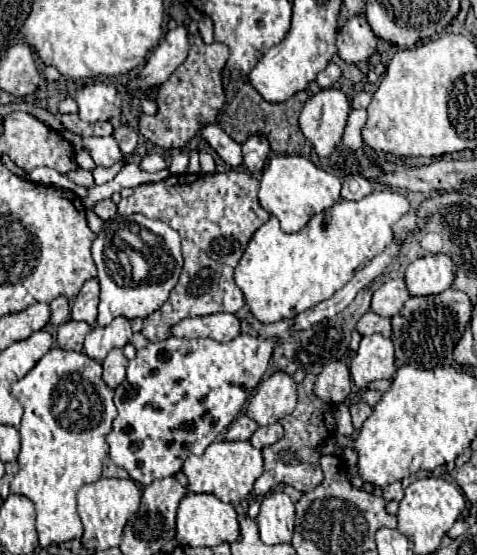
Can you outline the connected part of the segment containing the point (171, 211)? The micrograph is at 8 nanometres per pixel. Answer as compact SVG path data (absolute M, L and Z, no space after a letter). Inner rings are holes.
M226 170L214 174L170 174L162 182L140 184L130 198L118 202L120 214L144 214L162 220L180 232L184 268L178 284L160 310L144 318L142 334L148 342L166 340L170 328L184 318L216 312L236 314L244 306L244 294L234 284L234 268L242 258L252 234L270 218L258 202L260 182L246 172Z

